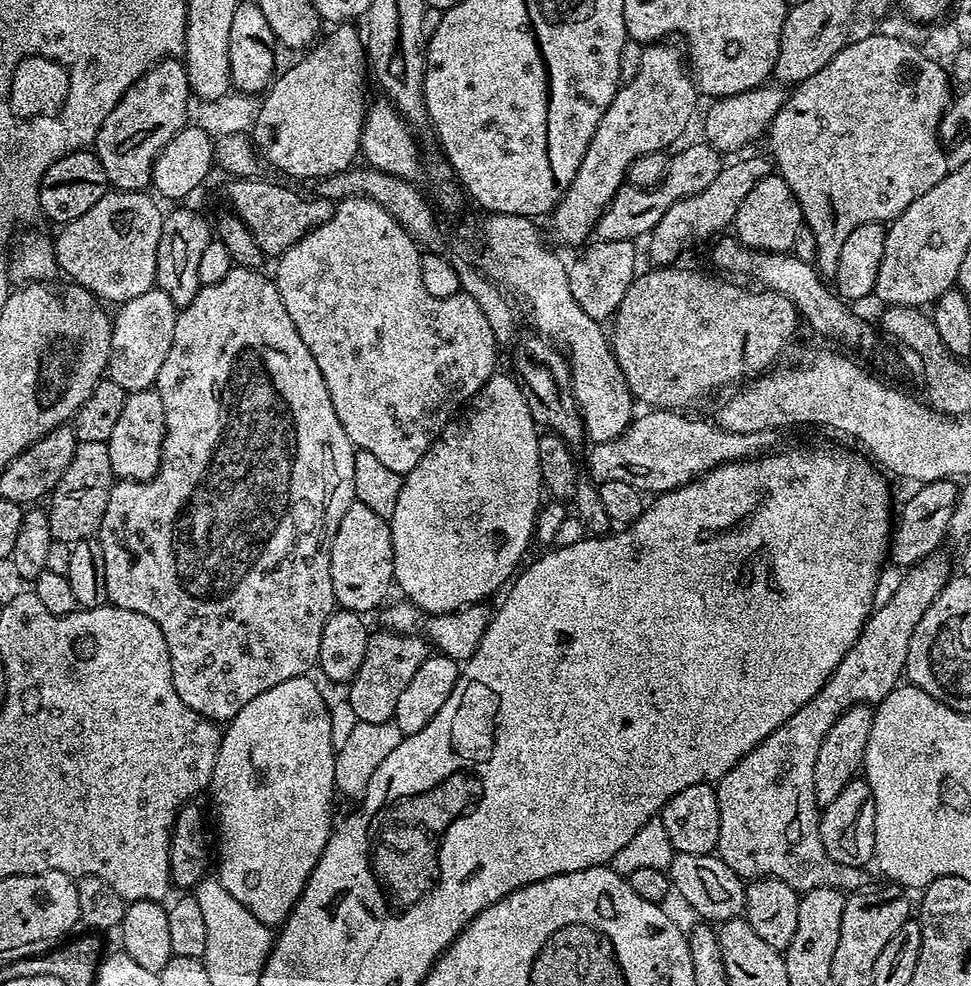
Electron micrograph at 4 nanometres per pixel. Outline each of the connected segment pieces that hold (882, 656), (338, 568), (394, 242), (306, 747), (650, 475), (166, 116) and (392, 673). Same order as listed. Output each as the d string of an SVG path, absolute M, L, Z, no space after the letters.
M941 554L928 556L920 564L907 569L900 580L900 585L892 592L888 604L875 609L864 623L859 638L850 646L846 658L838 662L834 674L822 686L818 694L798 714L786 718L774 734L770 734L750 754L746 754L715 785L718 798L718 842L716 852L730 870L734 870L742 878L771 878L786 882L795 892L805 893L815 888L829 888L845 894L858 892L869 887L867 867L855 868L842 862L834 862L830 854L822 846L820 837L821 809L814 794L814 762L818 758L818 746L822 738L838 722L838 718L846 710L857 706L875 706L886 698L901 683L905 675L904 663L910 650L910 638L914 638L914 626L922 622L922 614L930 610L934 598L948 584L948 560Z
M354 502L348 507L346 514L342 514L342 522L338 522L338 534L334 534L330 550L330 578L334 582L337 605L343 611L361 614L369 614L376 607L379 609L389 599L388 591L393 591L393 574L391 523L385 517L374 514L370 506Z
M346 198L335 205L332 217L322 226L310 230L290 250L286 250L275 261L274 279L278 294L282 294L282 306L286 306L286 314L290 314L290 322L298 329L298 338L306 342L306 350L314 354L314 362L318 362L318 370L322 370L322 378L326 378L326 388L330 390L330 400L334 402L334 414L338 414L338 422L342 422L342 430L350 438L350 442L361 452L374 454L390 470L406 474L418 466L422 454L436 441L436 437L448 427L448 421L461 406L467 405L476 391L497 371L496 351L498 345L481 307L464 292L450 298L434 298L426 286L422 286L422 252L412 236L394 217L378 202L366 198Z
M306 675L278 682L258 698L250 698L235 718L227 721L210 785L212 804L220 815L218 878L258 922L269 926L283 925L292 913L334 827L337 748L330 742L329 701L324 701L312 679Z
M648 410L645 413L645 416L637 415L618 438L591 445L587 475L597 485L627 482L645 494L669 492L697 476L705 476L718 466L759 456L777 447L777 433L772 430L738 434L711 423L708 425L704 420L691 420L688 414L676 410Z
M176 58L159 60L122 94L118 106L106 114L94 145L98 162L102 162L102 170L106 170L106 178L115 191L143 192L151 185L158 154L189 123L188 100L192 99L188 75Z
M391 630L373 631L368 638L366 658L362 658L362 666L358 666L358 674L347 685L346 699L354 706L357 721L362 723L386 723L392 720L394 706L398 706L398 698L402 690L406 690L410 678L414 678L418 666L430 654L429 641L423 636L407 636L404 632Z

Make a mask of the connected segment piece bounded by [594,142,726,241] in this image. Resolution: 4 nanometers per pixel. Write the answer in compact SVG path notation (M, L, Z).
M707 142L700 144L688 144L677 156L673 155L668 161L668 169L663 180L652 188L636 188L633 184L625 183L614 194L614 198L606 206L606 210L600 215L600 221L596 223L594 232L601 240L631 240L636 236L647 237L653 228L658 226L662 214L674 206L682 198L690 198L694 194L702 194L714 178L724 168L725 157L716 148Z

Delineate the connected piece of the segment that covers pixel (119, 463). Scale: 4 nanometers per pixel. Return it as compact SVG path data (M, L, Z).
M155 387L129 392L124 397L122 414L118 417L118 423L108 439L110 450L110 466L113 477L121 480L148 480L160 469L160 455L162 454L162 442L166 430L166 414L162 410L162 398Z

